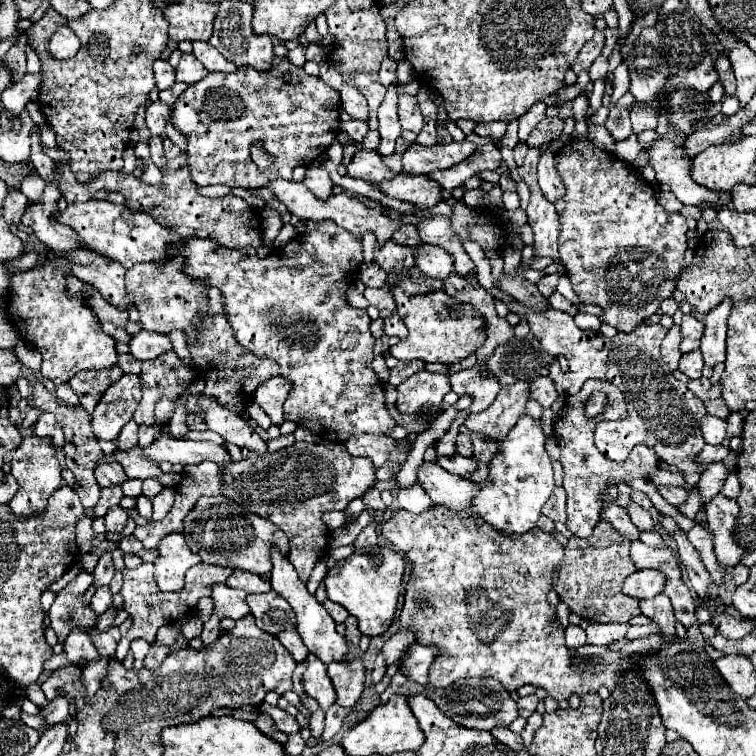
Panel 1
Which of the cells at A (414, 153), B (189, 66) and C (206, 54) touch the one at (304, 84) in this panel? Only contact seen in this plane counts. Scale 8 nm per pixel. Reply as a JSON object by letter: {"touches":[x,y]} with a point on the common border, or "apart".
{"A":"apart","B":{"touches":[197,81]},"C":{"touches":[223,72]}}

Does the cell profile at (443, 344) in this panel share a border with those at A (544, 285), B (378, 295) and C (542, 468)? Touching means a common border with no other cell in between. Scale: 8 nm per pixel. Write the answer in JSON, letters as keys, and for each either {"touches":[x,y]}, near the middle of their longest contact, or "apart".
{"A":"apart","B":{"touches":[392,296]},"C":"apart"}

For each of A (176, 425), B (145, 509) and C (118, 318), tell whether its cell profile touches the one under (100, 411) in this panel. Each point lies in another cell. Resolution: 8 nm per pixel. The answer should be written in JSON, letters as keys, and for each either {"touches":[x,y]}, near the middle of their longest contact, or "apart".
{"A":"apart","B":"apart","C":"apart"}

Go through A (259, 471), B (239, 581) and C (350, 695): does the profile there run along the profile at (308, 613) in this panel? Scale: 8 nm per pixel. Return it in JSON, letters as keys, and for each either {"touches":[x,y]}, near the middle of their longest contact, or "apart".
{"A":{"touches":[295,569]},"B":{"touches":[269,583]},"C":{"touches":[336,661]}}

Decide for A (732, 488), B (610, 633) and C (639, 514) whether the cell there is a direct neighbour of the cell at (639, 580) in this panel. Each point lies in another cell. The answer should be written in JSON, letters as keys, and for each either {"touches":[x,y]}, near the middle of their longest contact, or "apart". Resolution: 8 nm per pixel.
{"A":"apart","B":"apart","C":"apart"}

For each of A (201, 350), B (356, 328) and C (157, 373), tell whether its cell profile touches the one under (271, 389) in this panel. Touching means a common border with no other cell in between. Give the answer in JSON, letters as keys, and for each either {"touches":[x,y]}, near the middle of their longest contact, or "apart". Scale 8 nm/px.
{"A":{"touches":[260,384]},"B":{"touches":[287,394]},"C":"apart"}

